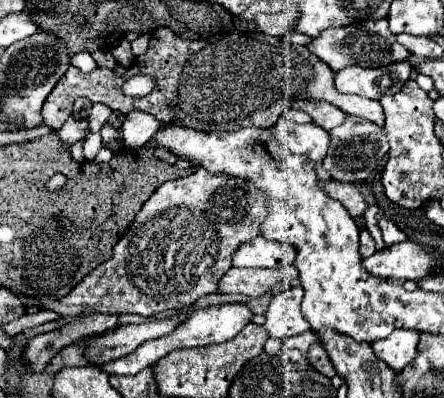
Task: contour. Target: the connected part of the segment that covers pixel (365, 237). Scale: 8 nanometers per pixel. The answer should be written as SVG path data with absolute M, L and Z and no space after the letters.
M362 229L362 231L360 231L360 253L362 253L362 257L372 255L374 249L376 249L376 243L374 243L370 231L368 231L368 229Z

